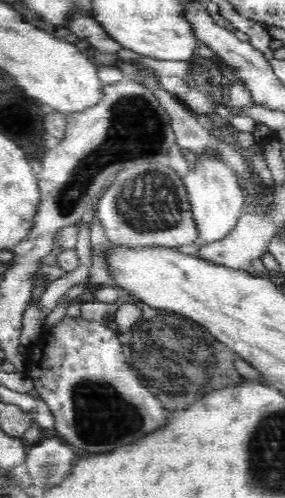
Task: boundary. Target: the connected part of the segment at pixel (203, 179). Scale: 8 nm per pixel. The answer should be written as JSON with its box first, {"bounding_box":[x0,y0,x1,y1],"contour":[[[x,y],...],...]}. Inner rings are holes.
{"bounding_box":[182,155,248,243],"contour":[[[204,155],[200,163],[194,167],[194,171],[188,177],[182,178],[192,206],[191,211],[197,222],[199,237],[207,243],[224,239],[236,227],[236,221],[248,209],[247,199],[238,186],[238,178],[233,174],[228,162],[224,159],[216,161],[214,157]]]}

